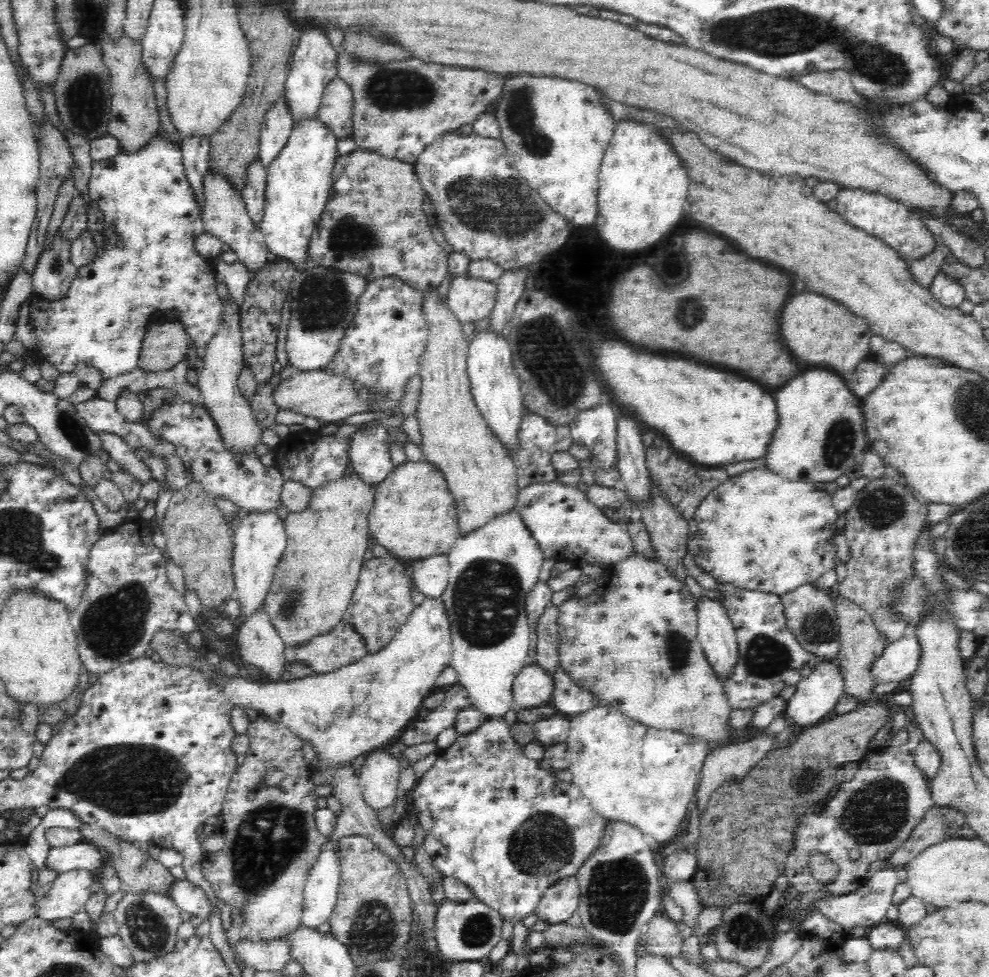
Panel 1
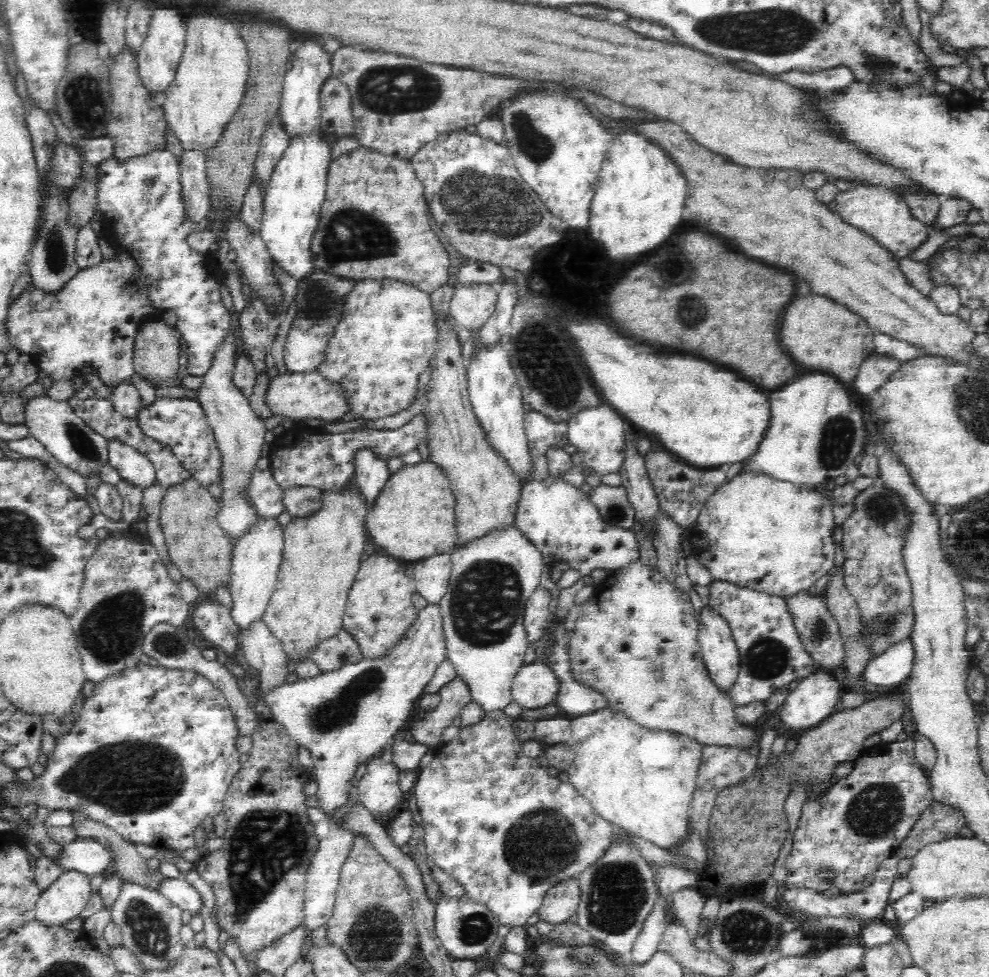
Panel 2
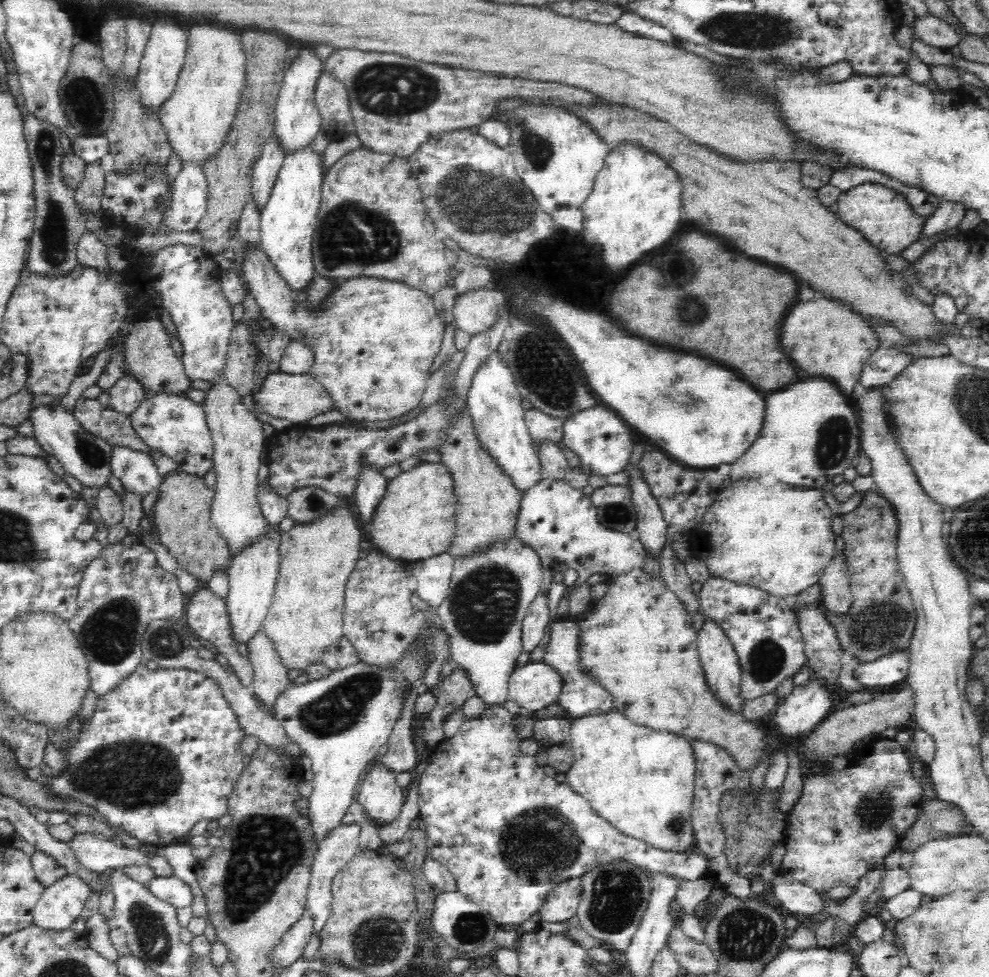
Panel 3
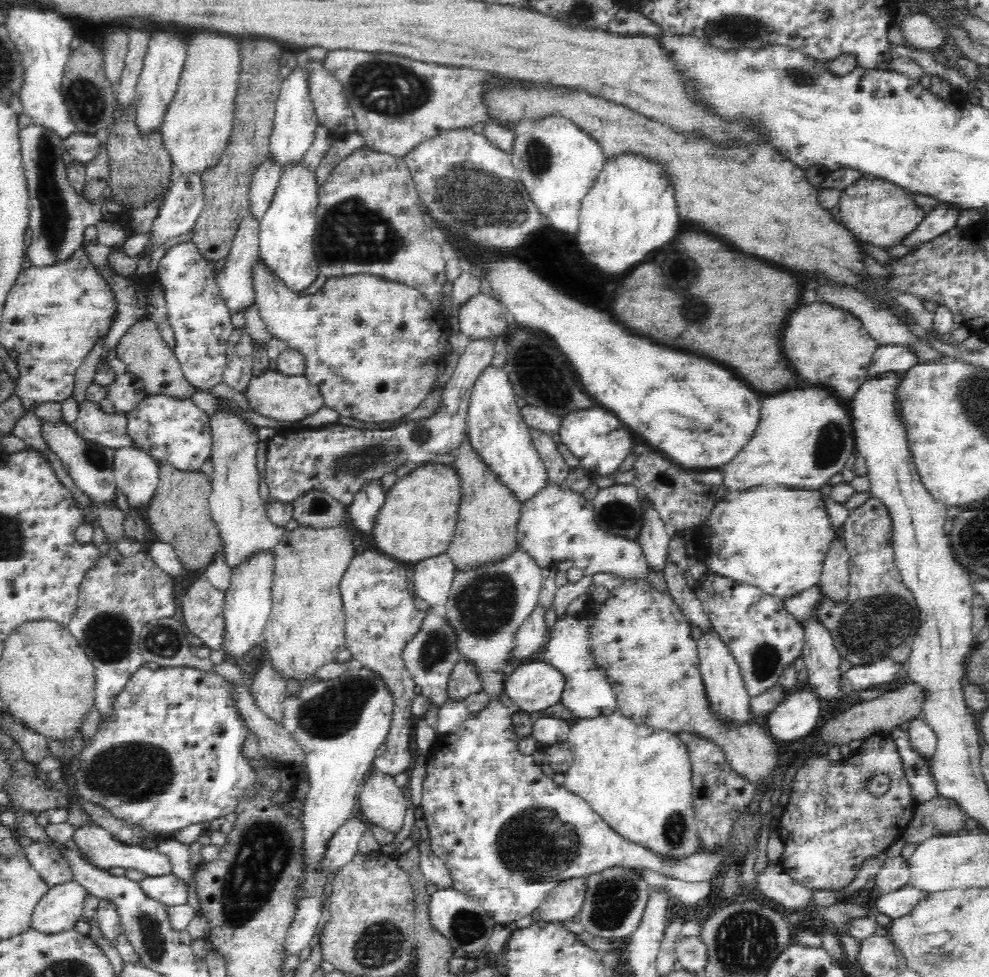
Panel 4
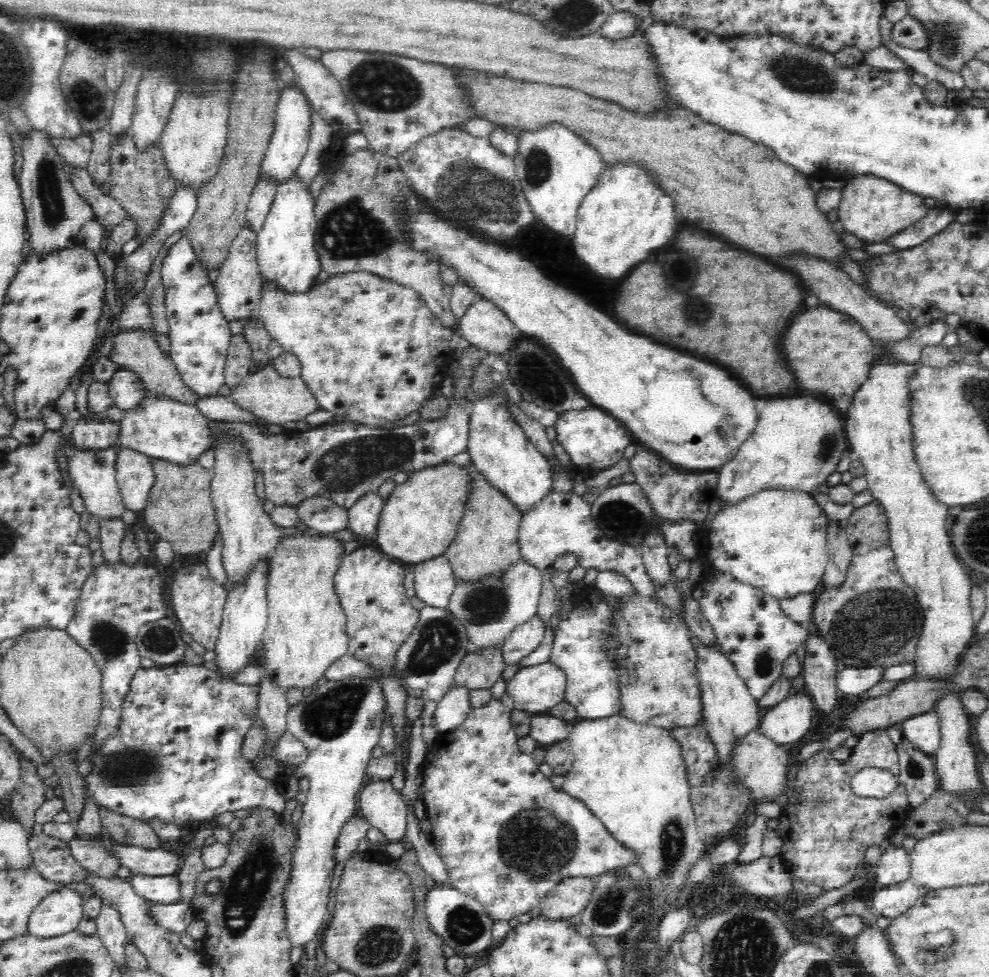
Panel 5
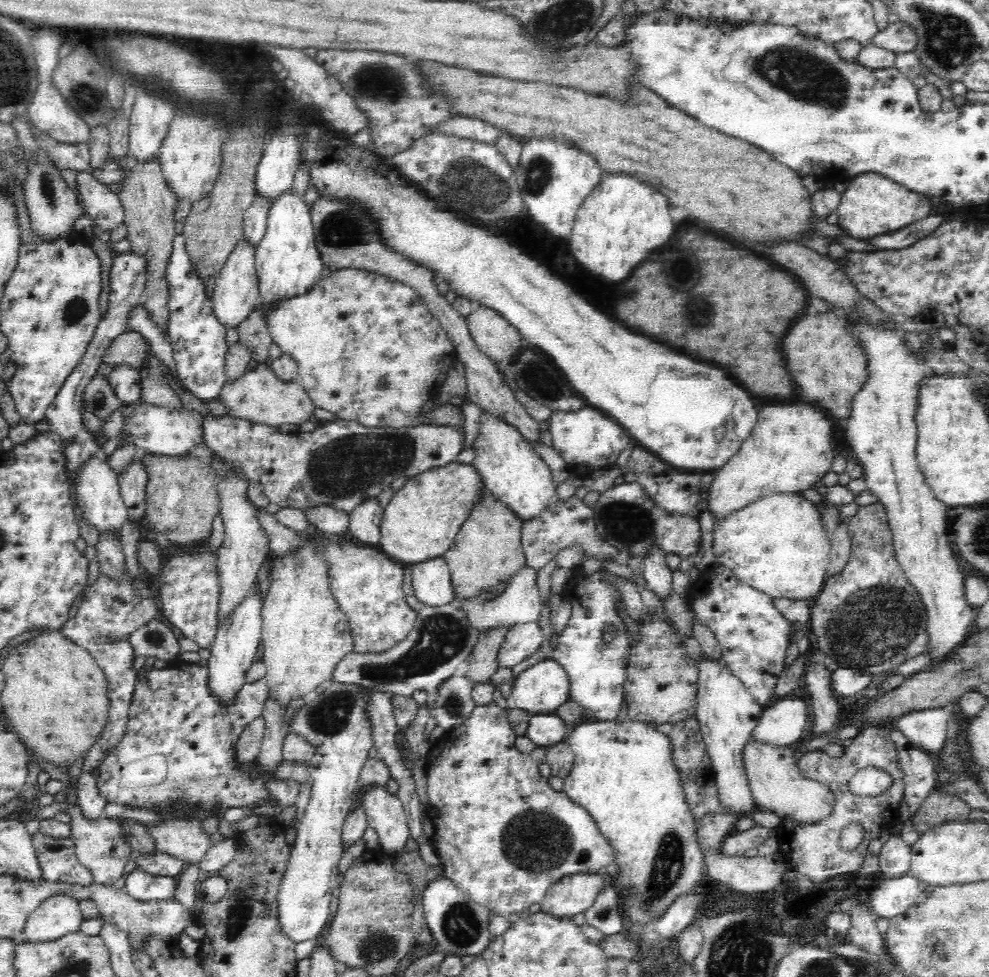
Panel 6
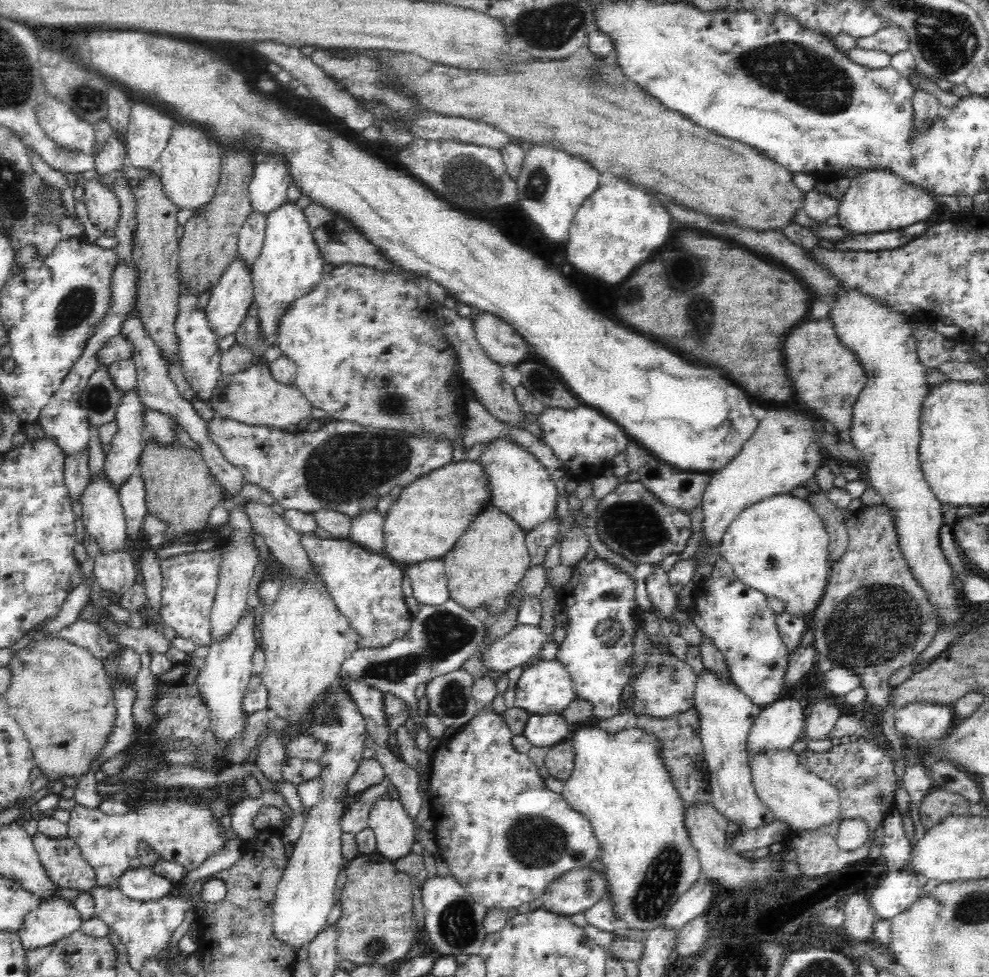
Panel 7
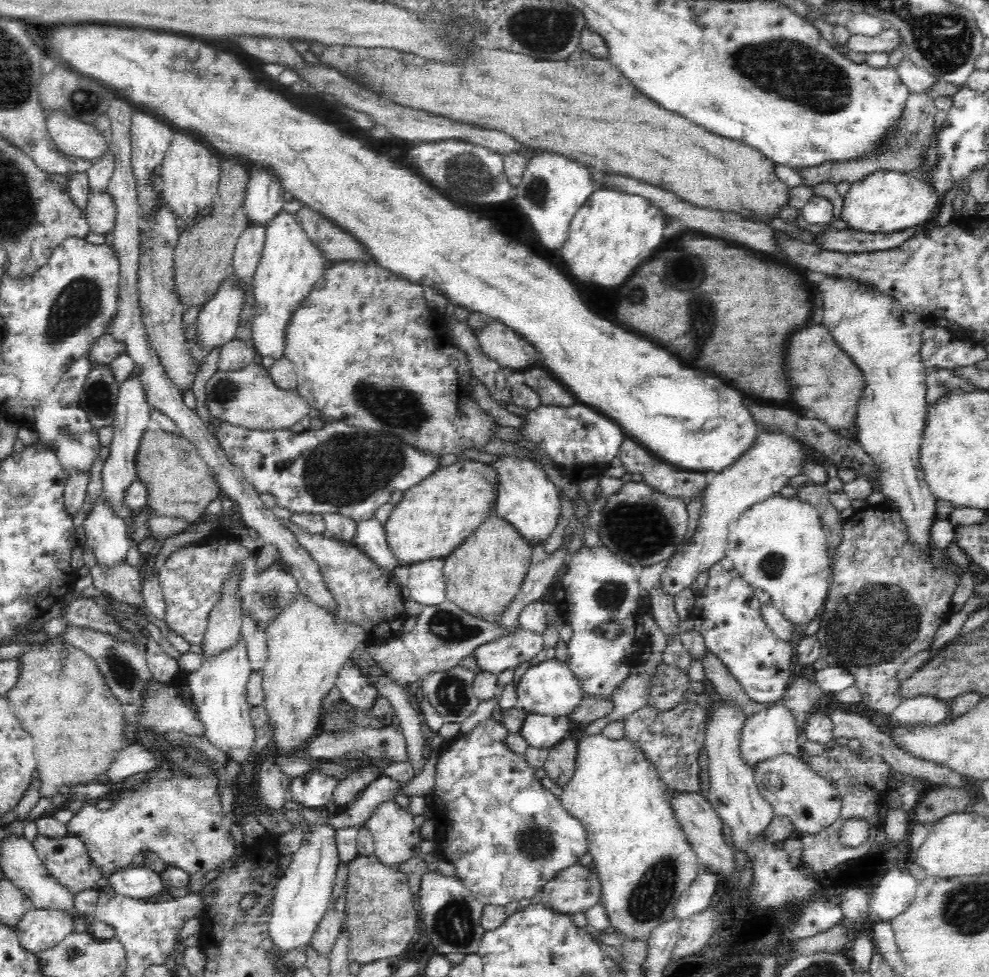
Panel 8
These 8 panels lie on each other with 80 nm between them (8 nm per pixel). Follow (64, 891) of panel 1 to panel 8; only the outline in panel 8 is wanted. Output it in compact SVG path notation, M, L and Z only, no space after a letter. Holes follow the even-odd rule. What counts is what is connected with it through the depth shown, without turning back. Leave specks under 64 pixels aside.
M66 909L29 910L15 927L22 948L34 954L53 947L74 932L76 917Z

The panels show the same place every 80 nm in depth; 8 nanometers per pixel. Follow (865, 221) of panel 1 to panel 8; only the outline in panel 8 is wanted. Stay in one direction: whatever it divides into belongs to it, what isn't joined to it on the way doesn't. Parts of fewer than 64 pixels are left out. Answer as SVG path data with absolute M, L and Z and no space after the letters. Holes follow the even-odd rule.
M877 170L850 183L850 189L844 197L841 219L852 231L902 232L930 220L941 200L937 192L910 173Z

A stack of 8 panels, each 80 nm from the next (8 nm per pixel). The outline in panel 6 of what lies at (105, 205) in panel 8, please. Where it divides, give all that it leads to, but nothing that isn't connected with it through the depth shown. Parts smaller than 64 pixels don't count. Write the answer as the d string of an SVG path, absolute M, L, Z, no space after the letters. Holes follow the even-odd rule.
M90 170L76 173L76 186L87 218L101 233L107 234L124 223L125 211L114 190L100 183Z

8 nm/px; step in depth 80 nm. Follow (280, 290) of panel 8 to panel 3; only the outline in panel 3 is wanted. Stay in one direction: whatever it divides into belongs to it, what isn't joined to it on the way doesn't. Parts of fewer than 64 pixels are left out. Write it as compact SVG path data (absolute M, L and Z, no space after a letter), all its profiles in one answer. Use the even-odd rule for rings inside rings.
M311 143L288 151L274 181L270 200L261 212L263 250L294 292L302 290L317 275L312 245L321 206L323 169L324 153L316 152Z

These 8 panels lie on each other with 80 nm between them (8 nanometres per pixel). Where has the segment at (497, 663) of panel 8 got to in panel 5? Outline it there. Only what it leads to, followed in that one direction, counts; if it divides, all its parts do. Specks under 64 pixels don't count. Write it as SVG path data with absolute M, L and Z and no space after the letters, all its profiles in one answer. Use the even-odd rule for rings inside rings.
M538 613L531 616L530 620L524 624L514 628L500 650L504 663L518 664L522 658L526 658L526 655L534 652L540 646L545 630L544 621L540 619Z

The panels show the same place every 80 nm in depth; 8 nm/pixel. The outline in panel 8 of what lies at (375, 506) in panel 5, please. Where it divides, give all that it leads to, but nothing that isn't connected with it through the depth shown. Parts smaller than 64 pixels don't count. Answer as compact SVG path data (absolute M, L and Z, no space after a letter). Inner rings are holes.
M375 516L366 520L359 520L356 523L356 530L351 543L366 553L368 557L372 557L372 560L376 561L378 565L386 569L399 569L397 560L387 545L385 524L382 524Z

